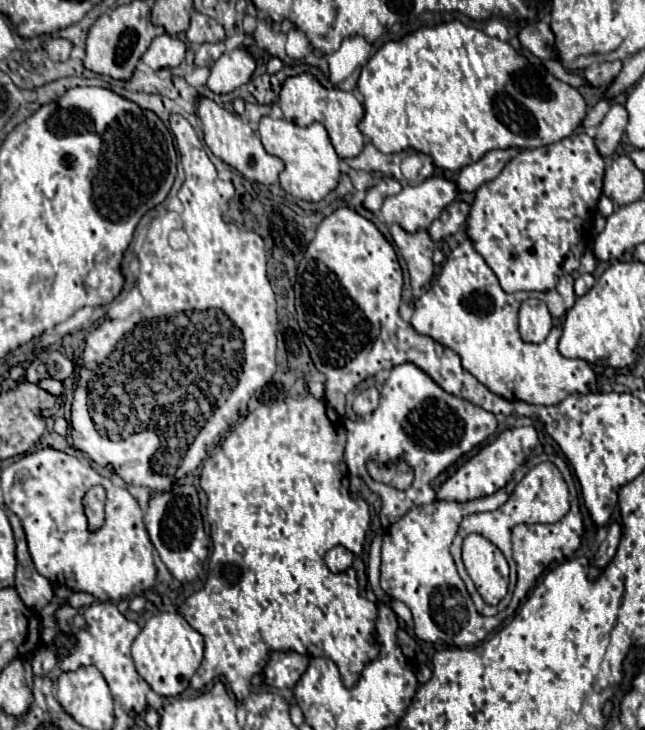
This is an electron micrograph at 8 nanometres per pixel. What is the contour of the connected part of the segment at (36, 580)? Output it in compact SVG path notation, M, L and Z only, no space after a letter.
M7 513L13 535L15 535L15 553L17 553L17 571L15 571L15 589L21 597L21 601L27 605L29 609L40 611L53 601L53 589L51 583L37 573L29 551L27 551L27 541L25 541L25 533L21 529L21 521L17 515Z

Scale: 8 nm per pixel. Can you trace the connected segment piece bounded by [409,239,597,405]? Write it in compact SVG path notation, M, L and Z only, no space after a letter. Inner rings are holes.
M465 239L451 251L443 263L439 279L433 287L415 301L411 325L417 333L431 337L433 341L449 347L461 357L461 365L491 393L507 401L523 401L529 405L557 405L571 393L595 393L595 373L583 359L567 359L557 351L561 337L561 323L567 309L575 303L573 277L563 275L555 289L547 293L505 293L489 269L485 259L473 249L473 243ZM535 297L547 301L553 315L553 329L547 341L539 345L525 343L517 331L517 311L523 299Z

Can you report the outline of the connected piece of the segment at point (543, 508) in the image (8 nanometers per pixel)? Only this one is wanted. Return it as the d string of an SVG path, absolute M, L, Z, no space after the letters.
M539 463L517 483L515 491L509 495L509 499L499 509L489 511L489 513L473 513L473 515L463 517L463 521L459 523L459 531L457 531L457 535L453 539L453 545L451 545L451 555L455 559L455 565L457 565L457 571L459 571L461 579L467 585L467 591L471 595L477 593L477 591L473 591L473 581L469 579L469 575L467 575L463 563L461 563L461 543L469 533L483 535L495 547L499 547L507 557L507 553L511 553L511 529L515 525L519 525L519 523L537 523L535 519L541 519L541 523L555 523L568 512L569 490L567 483L563 481L561 471L553 463Z

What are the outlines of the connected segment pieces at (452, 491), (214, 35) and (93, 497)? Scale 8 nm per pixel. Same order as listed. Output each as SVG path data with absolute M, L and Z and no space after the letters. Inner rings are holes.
M515 427L515 429L505 429L493 443L483 447L475 457L471 457L465 465L457 469L453 477L449 477L437 491L437 497L441 501L471 501L473 497L483 497L489 493L495 493L509 481L513 471L527 459L527 455L535 449L537 445L537 431L533 427Z
M195 11L191 15L191 27L187 29L187 41L193 45L219 43L225 41L225 29L215 19Z
M103 487L91 488L83 497L83 509L87 516L89 531L97 531L104 524L106 492Z

